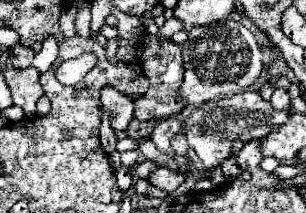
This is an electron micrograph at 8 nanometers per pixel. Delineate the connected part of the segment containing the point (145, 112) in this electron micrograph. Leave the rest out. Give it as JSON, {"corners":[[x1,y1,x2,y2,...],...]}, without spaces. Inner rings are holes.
{"corners":[[155,36,145,38,145,54,143,54,143,70,149,72,149,90,145,92,145,96,141,96,135,102,135,118,139,120,165,120,177,112,181,112,185,108,185,102,179,96,179,88,183,82,183,56,181,56,181,46,173,44,171,40,157,40]]}

